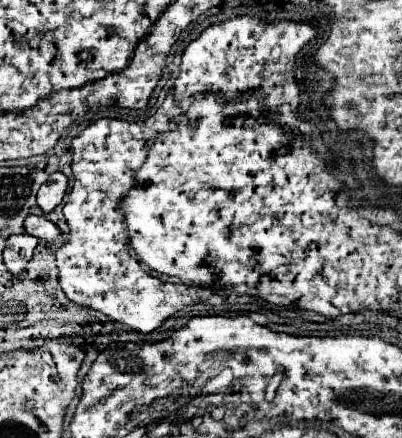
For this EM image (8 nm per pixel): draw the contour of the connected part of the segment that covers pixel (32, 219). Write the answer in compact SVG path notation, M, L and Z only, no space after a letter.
M29 215L25 219L25 231L43 241L53 241L61 235L59 227L53 221L49 221L45 215Z

